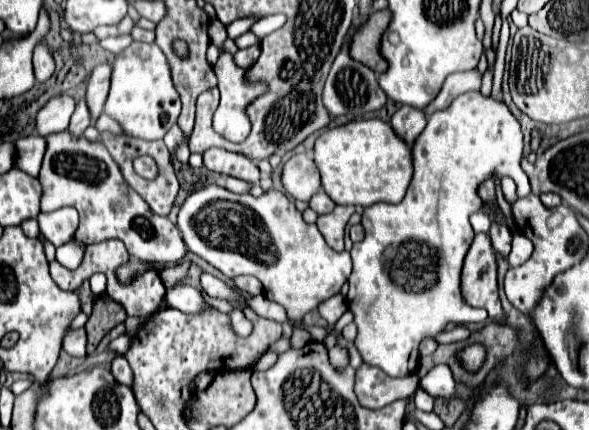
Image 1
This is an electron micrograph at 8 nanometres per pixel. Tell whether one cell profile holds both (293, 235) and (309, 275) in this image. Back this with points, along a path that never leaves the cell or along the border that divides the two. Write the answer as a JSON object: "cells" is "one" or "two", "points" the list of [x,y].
{"cells":"one","points":[[305,254]]}

